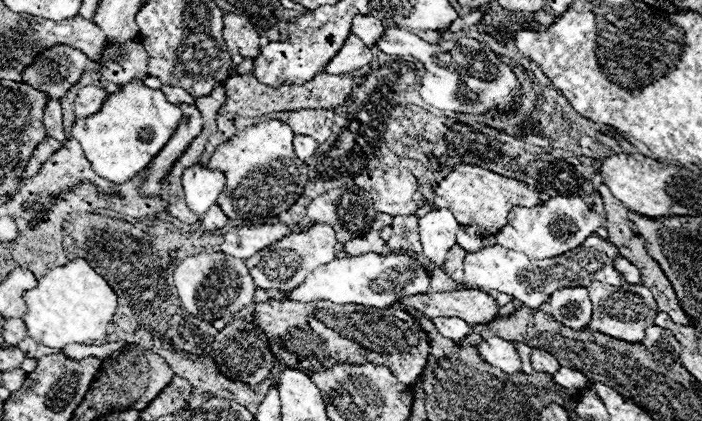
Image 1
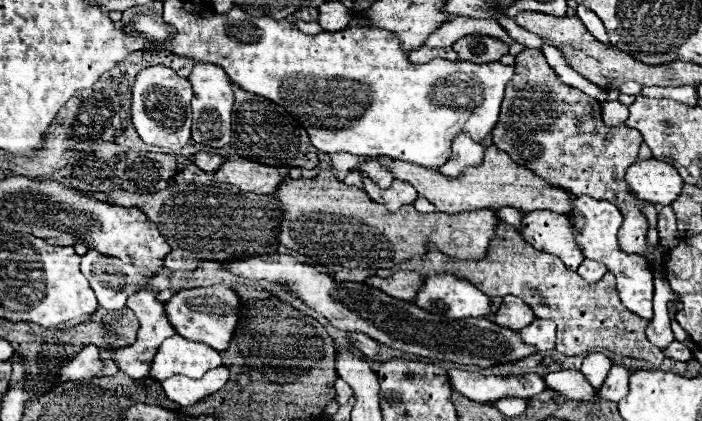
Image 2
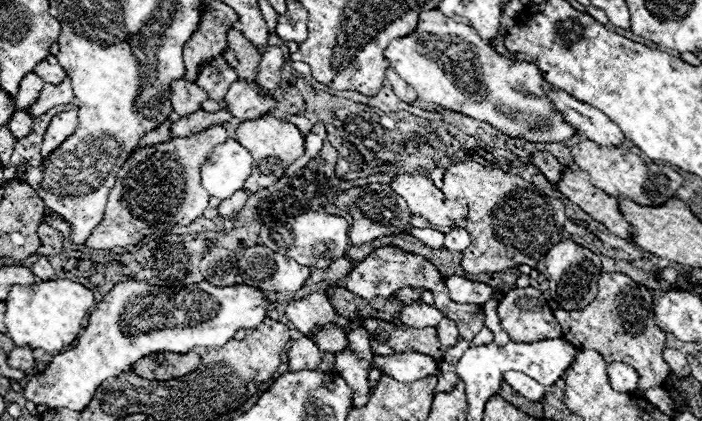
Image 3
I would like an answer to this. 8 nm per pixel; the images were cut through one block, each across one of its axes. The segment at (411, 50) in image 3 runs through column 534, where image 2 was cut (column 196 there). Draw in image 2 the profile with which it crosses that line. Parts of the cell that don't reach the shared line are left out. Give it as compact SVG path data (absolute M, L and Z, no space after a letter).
M196 64L188 80L194 86L194 98L192 98L192 140L204 146L222 148L230 142L230 124L232 124L232 106L234 106L234 92L232 82L226 76L226 72L216 64Z

